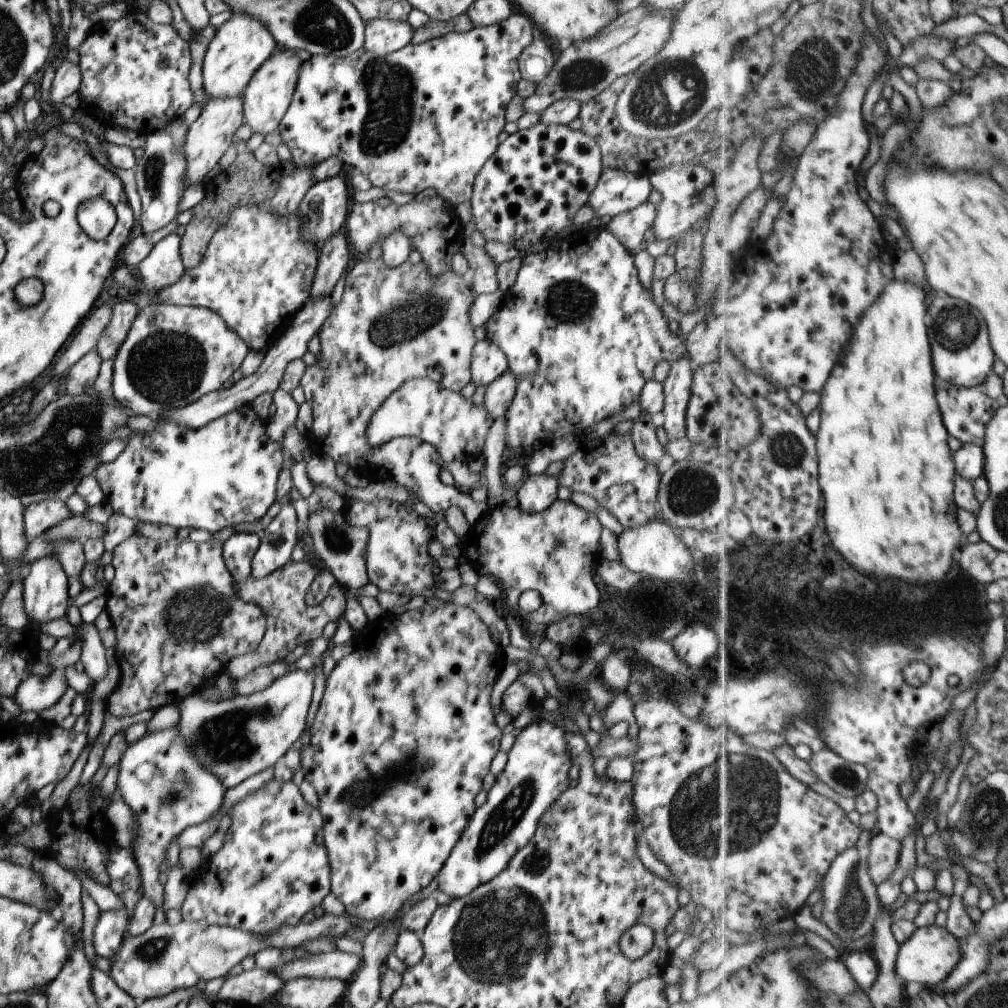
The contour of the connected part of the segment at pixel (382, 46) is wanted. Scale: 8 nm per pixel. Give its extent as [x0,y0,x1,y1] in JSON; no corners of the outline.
[364,18,415,56]

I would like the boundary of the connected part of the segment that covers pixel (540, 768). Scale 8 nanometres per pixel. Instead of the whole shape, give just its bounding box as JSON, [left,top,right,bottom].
[438,718,572,898]

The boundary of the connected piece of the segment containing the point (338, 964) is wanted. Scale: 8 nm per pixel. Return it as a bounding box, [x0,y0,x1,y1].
[274,950,362,982]

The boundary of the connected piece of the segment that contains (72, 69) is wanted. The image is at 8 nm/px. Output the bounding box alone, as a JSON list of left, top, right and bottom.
[48,59,81,106]

